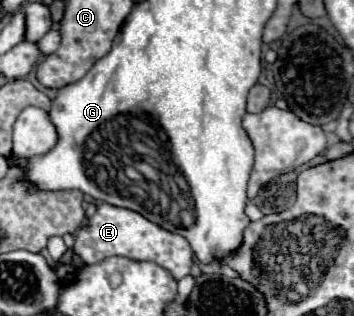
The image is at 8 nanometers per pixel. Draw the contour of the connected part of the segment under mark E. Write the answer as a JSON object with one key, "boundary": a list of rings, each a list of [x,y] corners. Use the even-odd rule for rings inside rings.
{"boundary":[[[100,203],[98,211],[88,219],[86,227],[80,227],[76,231],[74,247],[72,247],[72,251],[68,249],[60,257],[60,263],[70,265],[72,255],[78,255],[82,259],[82,263],[100,263],[102,259],[112,257],[112,255],[130,257],[134,261],[154,261],[154,263],[166,267],[176,279],[182,279],[184,275],[188,275],[190,267],[194,263],[192,247],[188,245],[188,241],[182,235],[162,229],[160,225],[148,221],[146,217],[142,217],[140,213],[136,213],[132,209],[122,209],[122,207],[108,205],[108,203]]]}

